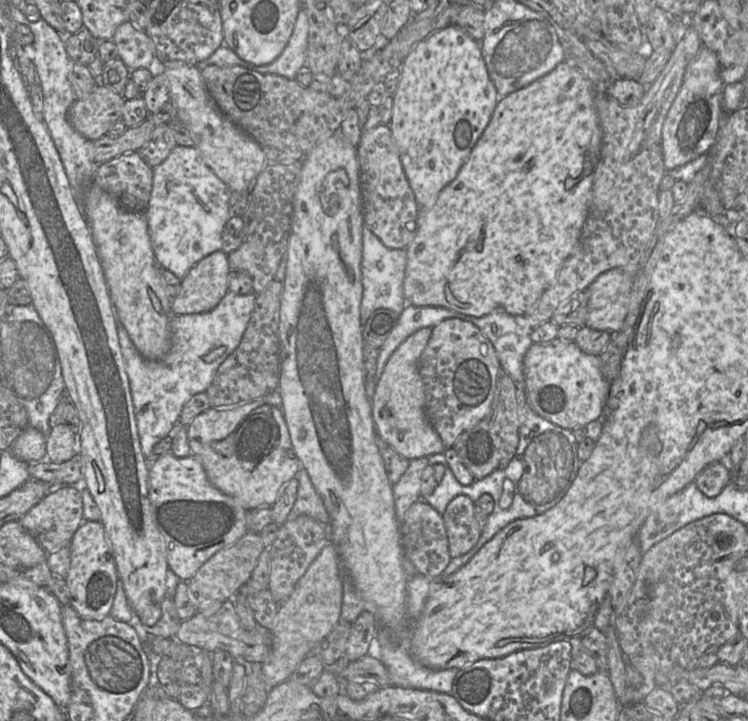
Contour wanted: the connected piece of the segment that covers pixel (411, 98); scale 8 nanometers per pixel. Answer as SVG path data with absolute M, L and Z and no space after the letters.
M457 25L429 34L408 54L393 95L389 128L419 214L429 210L442 190L456 178L488 126L497 104L498 94L489 77L480 43Z

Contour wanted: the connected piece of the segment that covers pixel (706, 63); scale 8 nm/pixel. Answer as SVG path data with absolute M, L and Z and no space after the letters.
M702 46L687 66L681 87L666 115L661 133L663 163L666 171L673 170L709 153L714 145L722 118L722 92L725 84L719 76L719 62L714 51Z

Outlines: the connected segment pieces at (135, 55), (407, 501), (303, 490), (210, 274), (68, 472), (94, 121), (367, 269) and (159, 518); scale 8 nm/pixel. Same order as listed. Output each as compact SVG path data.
M126 20L115 31L112 41L117 47L118 57L130 69L154 68L156 55L153 43L144 30Z
M427 457L409 461L409 466L399 481L392 485L395 516L399 522L399 531L408 508L421 499L421 474L429 465Z
M300 467L295 478L298 480L297 495L287 520L292 520L300 515L306 515L327 526L329 522L328 513L307 471Z
M221 250L200 260L181 281L180 291L172 301L173 316L214 309L228 292L230 272L228 254Z
M76 453L70 460L53 463L42 460L29 464L31 478L43 481L52 487L72 485L82 476L82 456Z
M96 84L86 98L72 103L67 111L67 121L86 139L95 141L121 119L124 102L121 94Z
M363 224L361 232L361 247L361 280L363 290L360 304L360 324L363 333L365 323L375 310L389 309L396 314L401 314L404 310L407 304L403 292L407 250L387 248L365 224Z
M168 452L149 463L148 468L149 501L154 522L164 542L168 567L181 581L188 582L215 553L234 544L248 532L248 511L235 498L224 494L210 483L200 459L193 454L177 458Z

